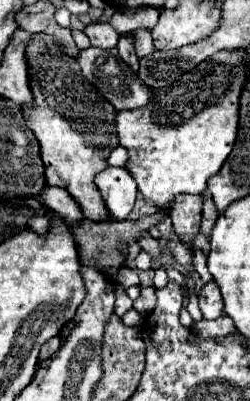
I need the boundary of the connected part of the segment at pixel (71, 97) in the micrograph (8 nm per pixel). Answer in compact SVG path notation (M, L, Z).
M33 34L31 42L25 48L25 58L29 66L29 86L33 92L33 104L23 106L23 118L27 122L27 128L31 128L41 144L41 156L45 162L45 176L49 186L59 186L71 192L71 196L79 202L83 208L85 218L89 220L103 220L107 218L107 208L103 208L103 198L99 196L99 190L93 184L95 174L107 168L107 158L113 148L117 148L119 138L115 136L115 108L97 92L91 82L85 80L81 66L77 58L67 56L63 52L63 46L55 42L53 36L49 34Z

